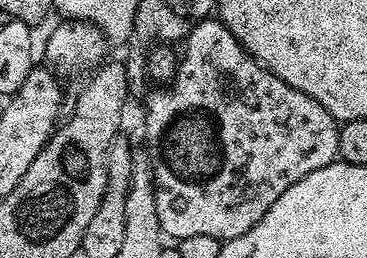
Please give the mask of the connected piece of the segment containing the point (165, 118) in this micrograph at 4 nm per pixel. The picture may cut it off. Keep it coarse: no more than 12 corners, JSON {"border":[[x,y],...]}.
{"border":[[216,17],[145,106],[166,239],[243,236],[339,124]]}

